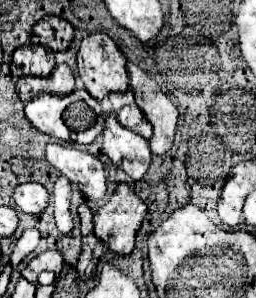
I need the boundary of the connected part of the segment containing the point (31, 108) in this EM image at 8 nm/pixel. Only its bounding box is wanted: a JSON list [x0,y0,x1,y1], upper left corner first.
[25,90,91,140]

